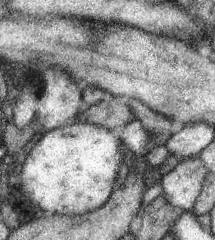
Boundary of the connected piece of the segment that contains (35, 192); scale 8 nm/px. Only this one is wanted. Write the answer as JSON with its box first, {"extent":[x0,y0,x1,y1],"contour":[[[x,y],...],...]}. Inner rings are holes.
{"extent":[19,120,123,216],"contour":[[[77,120],[65,128],[37,136],[19,174],[19,192],[31,202],[31,208],[35,208],[37,214],[83,216],[103,208],[111,200],[121,162],[123,152],[119,132]]]}

